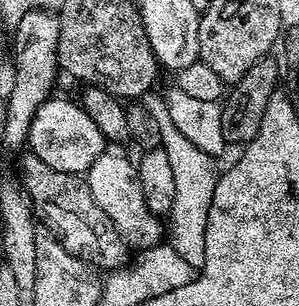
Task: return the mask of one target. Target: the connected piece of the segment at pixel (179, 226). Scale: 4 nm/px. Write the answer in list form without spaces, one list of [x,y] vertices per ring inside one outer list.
[[[153,89],[141,95],[140,102],[154,115],[160,127],[161,146],[165,148],[174,172],[174,201],[168,214],[168,244],[195,269],[205,265],[205,229],[209,219],[209,209],[216,189],[218,170],[213,156],[201,147],[175,124],[172,111],[168,108],[167,98],[163,92]]]

